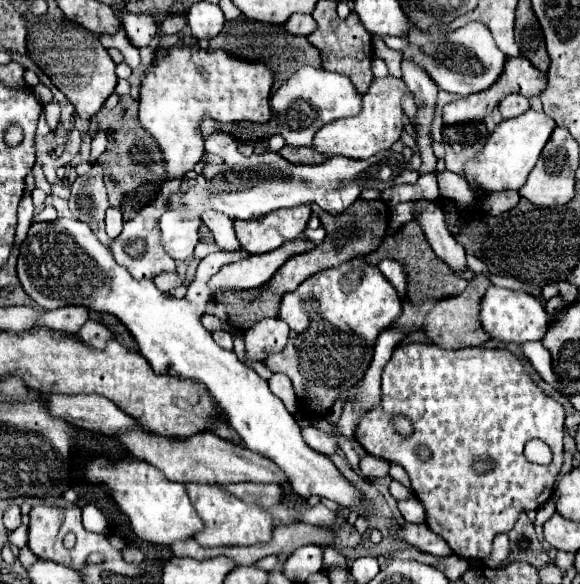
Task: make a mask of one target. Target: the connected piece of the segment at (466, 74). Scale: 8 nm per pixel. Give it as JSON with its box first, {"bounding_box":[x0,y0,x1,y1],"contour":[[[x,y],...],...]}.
{"bounding_box":[402,22,508,96],"contour":[[[468,22],[466,26],[454,30],[450,36],[444,36],[444,30],[446,26],[440,24],[422,34],[412,24],[412,34],[408,34],[410,48],[402,52],[404,58],[412,58],[416,64],[420,64],[430,74],[430,78],[446,92],[470,96],[490,88],[502,76],[508,56],[494,44],[488,28],[482,22]]]}

